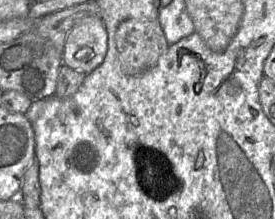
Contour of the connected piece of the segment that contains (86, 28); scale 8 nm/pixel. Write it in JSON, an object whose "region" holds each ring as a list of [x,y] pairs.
{"region":[[[99,16],[77,21],[68,33],[62,51],[62,64],[86,75],[97,68],[107,52],[107,32]]]}

